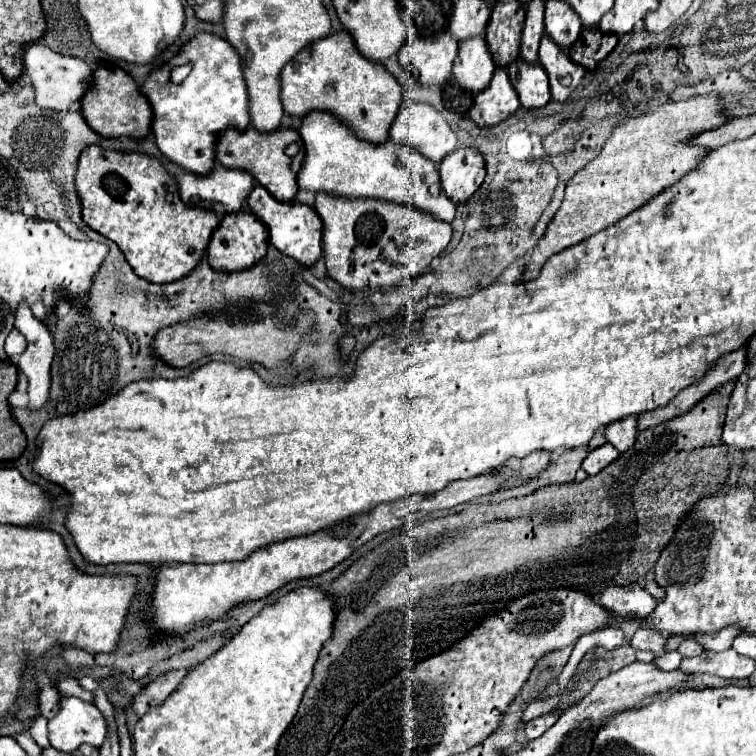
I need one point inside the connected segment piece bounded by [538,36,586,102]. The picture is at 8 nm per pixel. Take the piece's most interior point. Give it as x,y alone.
565,76

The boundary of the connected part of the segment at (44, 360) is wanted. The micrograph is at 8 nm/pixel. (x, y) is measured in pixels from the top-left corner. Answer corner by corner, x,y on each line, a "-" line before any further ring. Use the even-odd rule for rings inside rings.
20,304
16,316
16,328
26,336
28,348
20,356
18,366
28,378
28,408
38,410
48,402
50,392
50,366
54,358
54,340
48,328
36,320
28,304

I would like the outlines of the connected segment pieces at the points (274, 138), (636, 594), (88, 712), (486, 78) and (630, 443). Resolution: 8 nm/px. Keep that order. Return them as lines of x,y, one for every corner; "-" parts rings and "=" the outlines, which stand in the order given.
246,128
244,132
226,130
216,146
216,160
224,168
244,170
256,178
260,186
264,186
276,200
292,202
298,192
298,172
304,162
304,144
296,130
280,128
272,134
260,134
254,128
=
640,584
610,586
598,596
594,596
594,600
604,608
608,608
616,616
616,620
630,618
630,616
644,618
656,606
656,600
=
60,696
58,714
48,720
50,744
62,752
74,752
80,744
102,744
106,722
102,712
88,702
72,696
=
476,36
460,44
460,52
454,62
454,80
462,90
472,94
488,88
496,66
488,52
484,36
=
628,416
624,420
618,420
616,424
610,424
606,428
606,440
622,454
628,448
634,448
636,440
638,440
638,418
636,416

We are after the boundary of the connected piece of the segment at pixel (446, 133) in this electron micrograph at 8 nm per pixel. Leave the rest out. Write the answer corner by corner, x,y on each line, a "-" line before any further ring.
408,104
398,110
390,128
392,142
412,144
422,156
440,166
448,152
456,150
456,134
428,104

